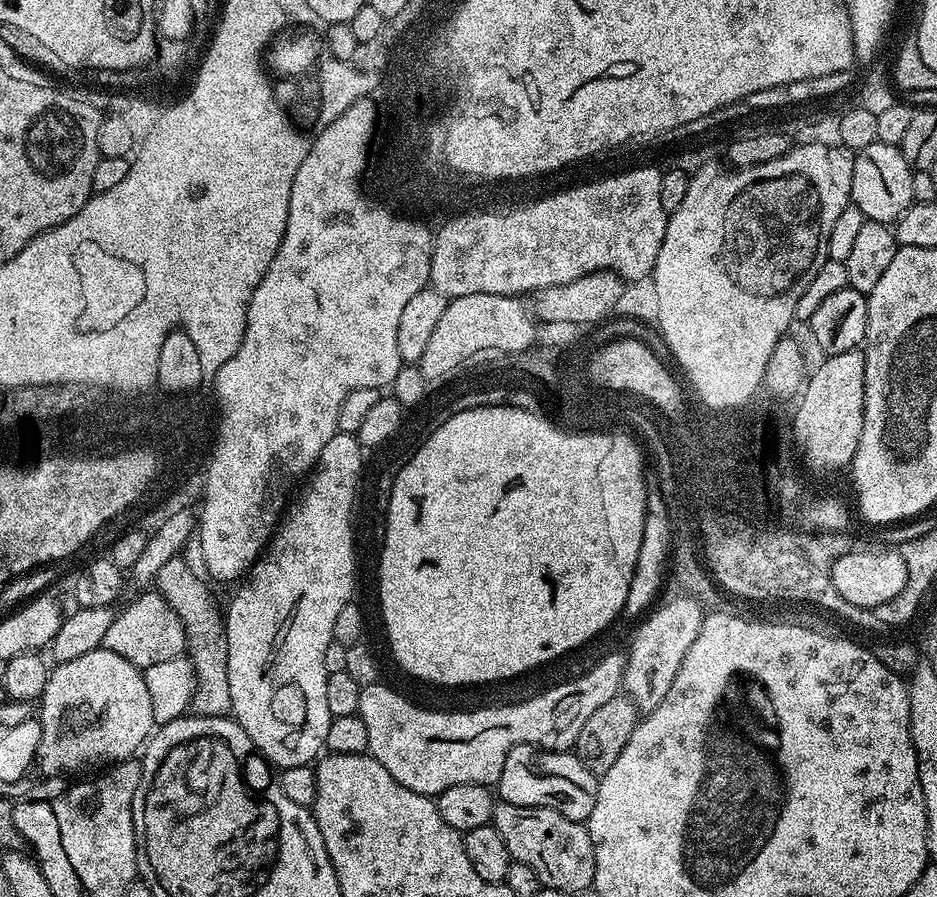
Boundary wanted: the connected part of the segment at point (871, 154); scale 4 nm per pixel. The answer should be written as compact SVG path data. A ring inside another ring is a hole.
M874 143L859 149L852 158L852 198L865 220L891 225L912 203L912 173L899 147L895 144Z

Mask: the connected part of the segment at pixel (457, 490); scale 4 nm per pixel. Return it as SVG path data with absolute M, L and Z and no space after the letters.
M492 408L490 410L474 410L456 417L455 420L448 421L440 427L440 432L435 432L432 440L424 443L422 450L415 450L411 453L405 464L399 465L400 473L398 480L390 485L388 503L392 508L392 520L386 522L386 551L384 552L384 613L386 614L386 628L392 632L392 644L398 649L400 655L399 667L408 670L412 676L417 676L420 680L433 680L436 684L488 684L491 680L508 680L511 676L520 676L523 672L528 672L531 668L536 668L539 664L548 664L551 660L556 660L559 656L564 656L576 652L580 640L584 636L592 636L605 631L608 624L616 615L624 612L624 603L630 594L630 582L634 578L632 572L632 560L642 546L642 526L646 522L646 502L642 496L646 486L640 484L640 463L634 458L632 443L618 438L610 438L606 434L580 434L572 436L552 432L552 427L544 424L542 419L534 419L528 416L525 411L505 410Z

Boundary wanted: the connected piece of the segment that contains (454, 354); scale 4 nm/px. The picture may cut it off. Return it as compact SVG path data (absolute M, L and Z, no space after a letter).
M502 294L451 297L446 310L442 310L442 318L438 318L438 326L434 326L434 334L430 334L430 342L426 342L426 350L422 350L422 358L418 361L420 372L440 376L440 372L448 372L448 368L460 364L468 352L492 348L492 344L504 344L504 348L524 348L524 344L532 340L532 324L528 324L524 308L516 304L519 298Z

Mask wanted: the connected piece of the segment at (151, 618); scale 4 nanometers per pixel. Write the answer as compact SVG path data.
M146 590L121 613L118 612L103 638L101 647L124 657L138 669L181 657L187 649L183 623L169 602L158 590Z

